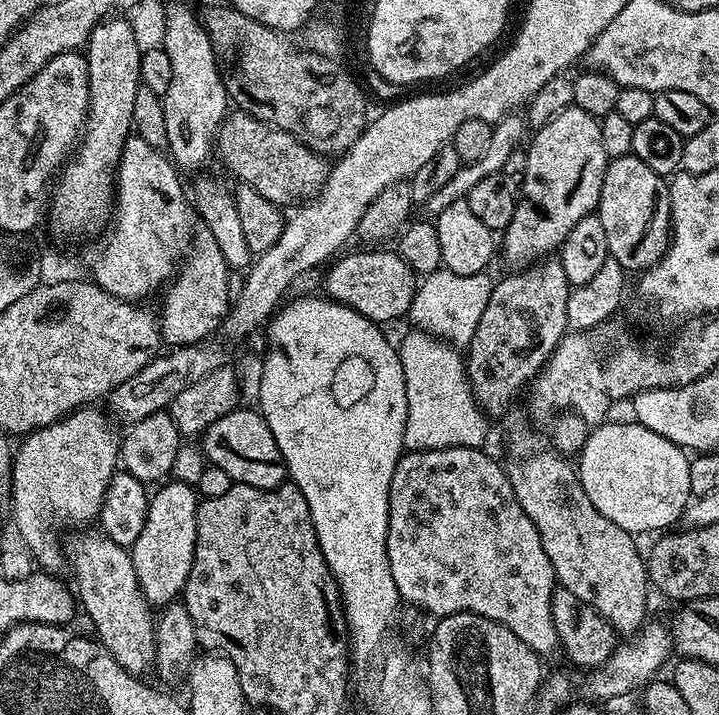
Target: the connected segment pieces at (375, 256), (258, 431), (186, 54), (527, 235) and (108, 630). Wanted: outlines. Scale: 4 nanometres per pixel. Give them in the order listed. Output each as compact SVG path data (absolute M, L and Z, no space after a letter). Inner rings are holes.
M372 251L376 252L352 252L349 256L341 255L327 269L329 272L328 277L324 280L325 290L323 289L323 291L331 299L350 306L366 319L384 326L387 325L387 320L396 320L399 316L407 317L411 313L418 276L400 256L399 251Z
M238 406L230 414L218 418L218 422L202 433L204 459L211 467L226 470L235 483L255 488L278 488L288 475L282 450L278 450L278 442L274 442L274 434L270 434L264 415L255 407L244 407Z
M184 4L171 5L167 9L166 16L166 30L163 48L166 50L166 54L170 54L170 70L173 75L170 78L170 90L166 90L166 94L162 97L164 102L164 109L166 110L166 142L168 143L166 152L170 157L173 164L176 165L177 169L185 170L184 168L200 168L208 160L208 155L213 155L216 147L216 136L220 132L220 125L223 124L225 116L229 115L230 112L230 99L226 86L223 85L223 80L220 77L219 66L216 64L215 50L211 46L211 40L208 37L207 30L204 28L201 17L192 13L190 9Z
M575 106L562 110L558 118L546 122L546 126L535 129L531 140L526 148L528 161L522 177L522 191L516 202L514 218L502 233L504 260L508 264L513 264L511 267L516 270L527 268L529 264L537 263L541 258L551 257L563 245L570 230L574 230L574 226L578 226L582 218L595 213L596 207L600 205L602 178L606 174L606 166L610 159L606 150L602 150L599 119Z
M88 530L77 531L80 533L70 537L68 544L66 540L66 560L70 568L72 564L72 572L76 575L74 588L78 593L79 607L88 615L89 622L96 627L95 639L99 640L105 650L116 659L118 666L122 666L137 678L143 677L145 675L143 672L147 668L151 669L156 662L156 625L153 605L149 604L142 594L138 574L134 574L131 551L118 546L118 542L114 542L109 536L103 535L99 531L84 531Z

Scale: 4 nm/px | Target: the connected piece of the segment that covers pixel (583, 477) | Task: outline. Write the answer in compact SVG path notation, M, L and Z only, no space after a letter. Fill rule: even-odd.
M612 423L599 424L578 453L580 485L586 490L586 498L594 502L598 514L627 532L660 534L671 529L693 499L689 453L641 424Z

